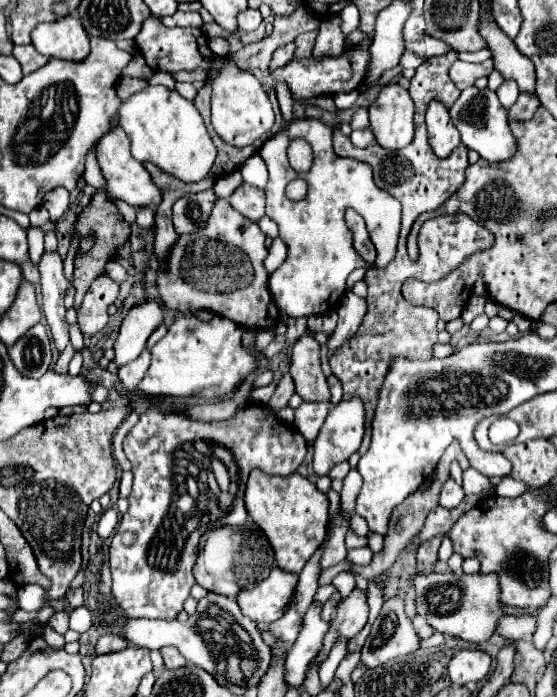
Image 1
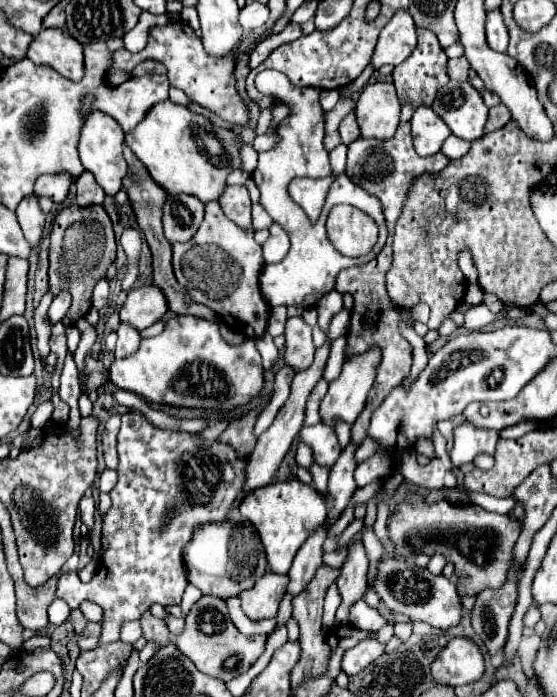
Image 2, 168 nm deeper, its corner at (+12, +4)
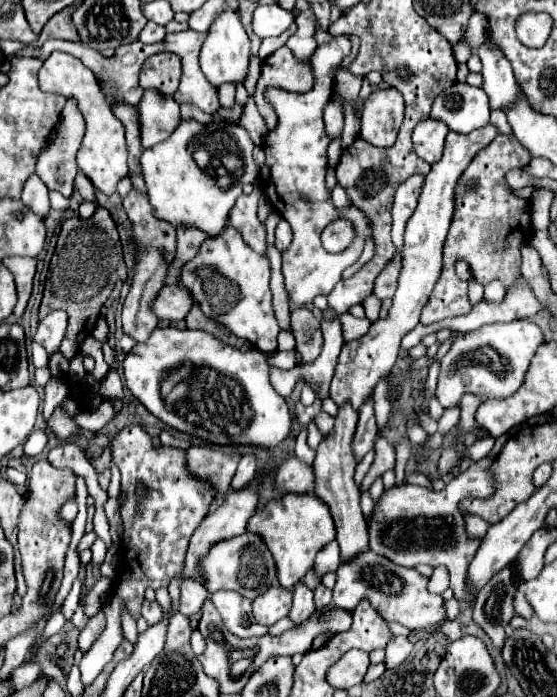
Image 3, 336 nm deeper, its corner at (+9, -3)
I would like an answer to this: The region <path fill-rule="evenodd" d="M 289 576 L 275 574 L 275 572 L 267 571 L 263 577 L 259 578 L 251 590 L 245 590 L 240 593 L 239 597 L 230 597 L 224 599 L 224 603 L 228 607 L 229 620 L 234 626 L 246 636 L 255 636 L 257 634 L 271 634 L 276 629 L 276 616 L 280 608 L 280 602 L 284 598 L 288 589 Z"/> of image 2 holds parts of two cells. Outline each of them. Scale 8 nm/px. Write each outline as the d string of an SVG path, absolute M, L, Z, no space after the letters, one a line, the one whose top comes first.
M267 571L251 590L240 593L241 608L252 620L276 619L288 589L289 576Z
M230 597L224 599L224 603L228 607L229 620L234 626L246 636L255 636L257 634L271 634L276 629L276 619L252 620L244 614L241 608L241 600L239 597Z

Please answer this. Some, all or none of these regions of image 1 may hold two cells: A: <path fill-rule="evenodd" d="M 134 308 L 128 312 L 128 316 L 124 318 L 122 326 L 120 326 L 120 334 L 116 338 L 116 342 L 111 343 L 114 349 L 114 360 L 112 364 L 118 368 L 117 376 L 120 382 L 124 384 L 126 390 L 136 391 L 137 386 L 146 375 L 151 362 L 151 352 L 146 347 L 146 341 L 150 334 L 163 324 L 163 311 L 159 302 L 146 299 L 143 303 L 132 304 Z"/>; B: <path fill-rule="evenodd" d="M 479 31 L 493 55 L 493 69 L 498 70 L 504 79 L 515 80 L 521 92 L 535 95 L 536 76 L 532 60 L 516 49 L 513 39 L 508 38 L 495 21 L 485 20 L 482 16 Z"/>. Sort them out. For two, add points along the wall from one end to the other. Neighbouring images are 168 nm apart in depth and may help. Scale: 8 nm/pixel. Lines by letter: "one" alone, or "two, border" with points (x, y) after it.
A: two, border (144, 348), (132, 361), (118, 369)
B: one

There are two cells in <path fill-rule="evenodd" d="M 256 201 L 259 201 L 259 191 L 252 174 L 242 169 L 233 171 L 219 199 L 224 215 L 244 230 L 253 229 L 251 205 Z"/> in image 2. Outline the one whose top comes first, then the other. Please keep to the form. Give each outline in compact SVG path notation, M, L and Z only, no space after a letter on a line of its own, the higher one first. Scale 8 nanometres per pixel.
M238 169L233 171L227 179L227 185L241 185L249 189L249 195L251 196L251 201L255 203L259 201L259 191L258 187L255 186L254 179L252 179L252 174L245 172L245 170Z
M227 185L219 204L227 218L230 218L240 228L244 230L253 229L251 216L251 196L249 189L241 185Z

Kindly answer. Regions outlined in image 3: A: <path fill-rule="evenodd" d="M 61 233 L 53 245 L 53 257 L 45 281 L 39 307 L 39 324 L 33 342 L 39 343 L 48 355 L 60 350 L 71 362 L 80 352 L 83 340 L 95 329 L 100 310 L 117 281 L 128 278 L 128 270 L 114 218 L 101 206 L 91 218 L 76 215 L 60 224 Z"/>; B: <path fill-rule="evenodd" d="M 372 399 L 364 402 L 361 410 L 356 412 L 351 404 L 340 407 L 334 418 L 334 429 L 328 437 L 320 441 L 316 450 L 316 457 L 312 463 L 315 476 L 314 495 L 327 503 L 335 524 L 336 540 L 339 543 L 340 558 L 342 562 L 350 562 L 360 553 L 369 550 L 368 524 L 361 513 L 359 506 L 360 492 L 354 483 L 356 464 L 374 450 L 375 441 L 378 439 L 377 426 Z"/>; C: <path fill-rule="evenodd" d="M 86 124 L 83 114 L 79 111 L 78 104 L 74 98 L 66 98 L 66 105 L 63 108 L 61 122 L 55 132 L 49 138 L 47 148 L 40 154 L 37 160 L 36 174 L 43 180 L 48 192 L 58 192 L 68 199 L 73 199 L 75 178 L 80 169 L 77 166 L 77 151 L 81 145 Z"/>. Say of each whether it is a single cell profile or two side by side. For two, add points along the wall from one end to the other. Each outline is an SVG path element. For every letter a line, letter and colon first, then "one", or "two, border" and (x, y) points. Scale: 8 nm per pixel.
A: two, border (39, 320), (56, 309), (61, 309), (66, 314), (67, 325), (59, 345), (60, 349)
B: two, border (358, 412), (350, 445), (356, 463)
C: one

